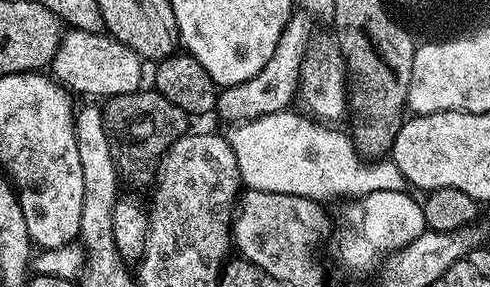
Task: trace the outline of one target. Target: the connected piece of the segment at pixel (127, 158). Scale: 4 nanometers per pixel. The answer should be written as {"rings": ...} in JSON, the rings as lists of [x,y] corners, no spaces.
{"rings":[[[141,88],[133,94],[119,94],[103,103],[104,127],[110,135],[112,158],[116,162],[121,179],[137,182],[144,186],[153,181],[164,153],[176,143],[183,134],[189,133],[190,115],[182,112],[178,104],[170,104],[154,88]]]}

